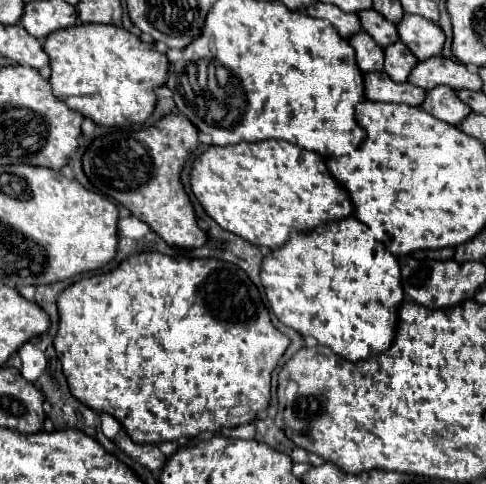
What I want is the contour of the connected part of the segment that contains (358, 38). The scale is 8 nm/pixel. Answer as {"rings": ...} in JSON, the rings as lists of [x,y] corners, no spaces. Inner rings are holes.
{"rings":[[[360,32],[356,36],[350,38],[350,44],[356,50],[356,62],[358,68],[362,72],[382,72],[382,48],[378,48],[378,44],[374,42],[374,38],[370,38],[370,34]]]}

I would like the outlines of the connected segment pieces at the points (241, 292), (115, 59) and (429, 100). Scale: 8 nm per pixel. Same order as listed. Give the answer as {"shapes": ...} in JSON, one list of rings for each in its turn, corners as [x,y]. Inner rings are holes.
{"shapes":[[[[142,252],[126,258],[116,270],[84,278],[70,288],[66,288],[58,296],[58,312],[60,312],[60,328],[54,338],[54,346],[58,352],[58,358],[62,362],[62,370],[68,378],[70,392],[88,408],[96,412],[108,412],[112,414],[122,428],[128,432],[128,436],[138,444],[162,444],[162,442],[176,442],[180,438],[192,440],[202,432],[216,432],[218,428],[236,428],[240,424],[250,424],[258,420],[260,412],[266,412],[270,406],[270,390],[272,390],[272,370],[278,366],[280,358],[284,356],[290,338],[282,334],[278,328],[274,328],[270,320],[268,306],[264,304],[258,288],[248,278],[248,274],[222,260],[200,260],[200,258],[174,258],[160,252]]],[[[78,24],[74,28],[64,28],[52,32],[44,42],[46,54],[50,56],[50,84],[56,98],[60,98],[70,110],[94,120],[98,126],[142,126],[156,110],[158,96],[156,90],[166,84],[168,58],[156,44],[146,44],[122,26],[112,24]]],[[[450,86],[432,88],[420,108],[434,118],[454,126],[458,126],[466,118],[466,114],[470,114],[470,106],[466,106]]]]}

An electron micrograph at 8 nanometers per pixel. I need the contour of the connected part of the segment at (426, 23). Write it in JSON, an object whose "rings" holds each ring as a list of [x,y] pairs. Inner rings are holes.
{"rings":[[[406,14],[406,18],[398,22],[398,34],[418,60],[438,56],[446,42],[446,36],[438,24],[414,14]]]}

